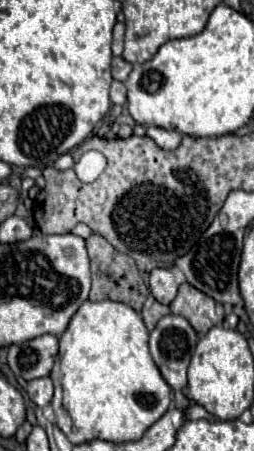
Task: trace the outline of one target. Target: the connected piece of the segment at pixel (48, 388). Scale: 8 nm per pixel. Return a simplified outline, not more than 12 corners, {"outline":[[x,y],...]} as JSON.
{"outline":[[49,376],[29,380],[27,394],[39,406],[53,398]]}

